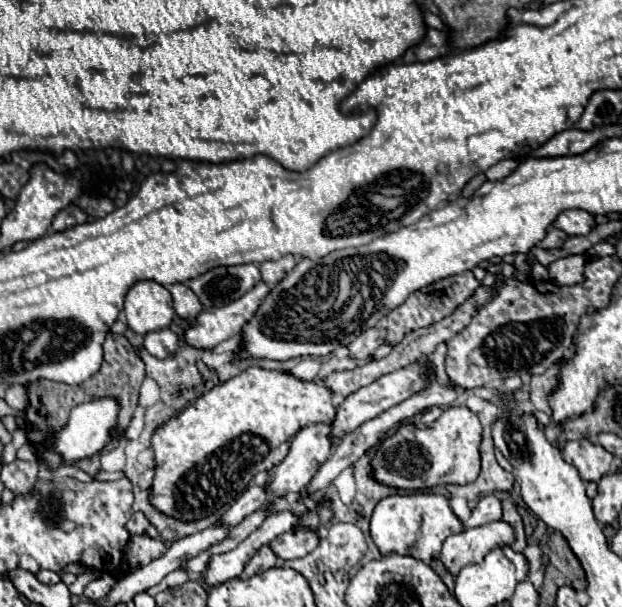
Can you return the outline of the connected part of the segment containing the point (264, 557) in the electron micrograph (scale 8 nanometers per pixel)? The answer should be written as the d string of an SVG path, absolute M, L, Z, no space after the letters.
M261 546L259 552L251 558L251 562L245 566L245 570L239 578L249 578L249 576L255 576L255 574L261 574L261 572L273 568L275 562L277 562L277 556L271 550L271 546Z

